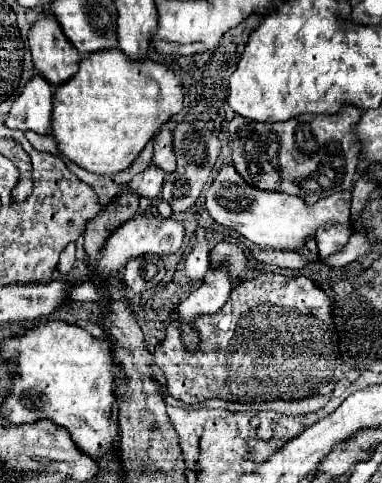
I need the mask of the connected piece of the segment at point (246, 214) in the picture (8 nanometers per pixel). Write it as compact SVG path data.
M233 164L223 166L215 182L205 194L205 206L211 218L225 228L237 230L241 236L249 238L261 250L301 250L309 238L317 238L317 230L325 224L351 224L351 212L345 198L335 192L321 198L313 206L307 206L303 198L285 192L267 192L249 186Z

